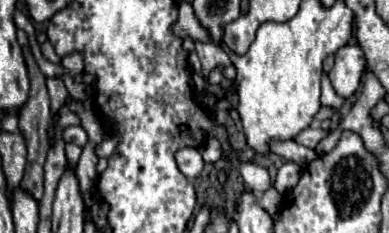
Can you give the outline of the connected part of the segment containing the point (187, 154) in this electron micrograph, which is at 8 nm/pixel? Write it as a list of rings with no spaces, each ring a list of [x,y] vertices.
[[[180,149],[176,153],[176,163],[178,163],[178,169],[188,177],[188,179],[196,179],[202,175],[204,171],[204,161],[202,161],[202,155],[198,149]]]

